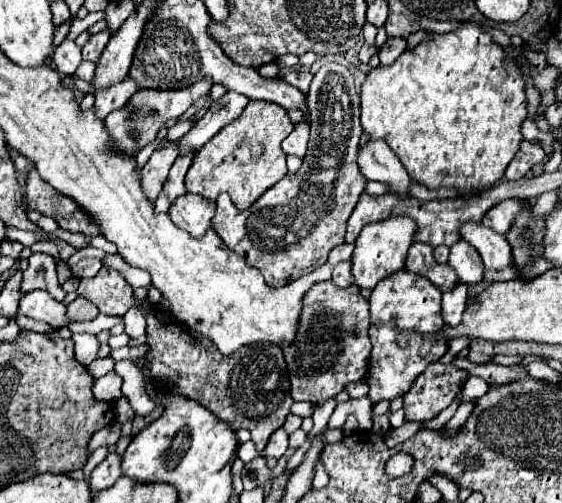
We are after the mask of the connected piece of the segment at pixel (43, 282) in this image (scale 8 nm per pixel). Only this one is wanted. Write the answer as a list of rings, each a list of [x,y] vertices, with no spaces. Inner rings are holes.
[[[33,253],[29,256],[28,268],[23,272],[23,282],[21,282],[23,294],[37,288],[51,292],[51,296],[59,302],[65,298],[65,292],[57,280],[54,259],[45,253]]]

